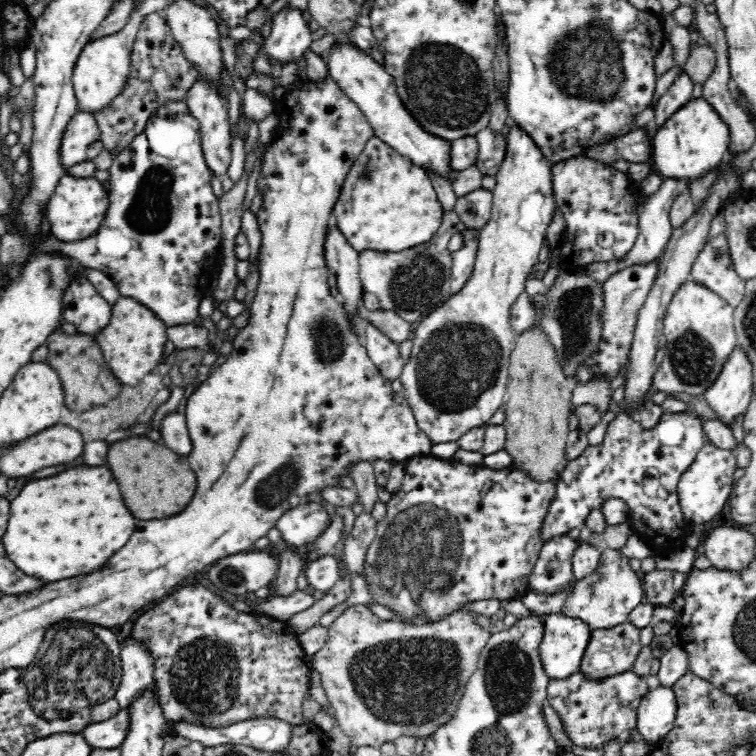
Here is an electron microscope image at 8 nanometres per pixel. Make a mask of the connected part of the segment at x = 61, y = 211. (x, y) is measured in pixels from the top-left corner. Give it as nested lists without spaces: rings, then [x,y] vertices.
[[[66,174],[58,180],[45,219],[50,223],[49,234],[64,242],[76,242],[93,235],[101,228],[109,206],[109,194],[95,177],[75,177]]]

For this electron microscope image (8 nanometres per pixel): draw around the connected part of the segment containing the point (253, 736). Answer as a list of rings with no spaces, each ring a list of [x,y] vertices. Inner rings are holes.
[[[273,718],[250,719],[240,721],[225,727],[206,727],[204,725],[196,725],[187,723],[186,721],[178,721],[173,724],[175,734],[188,738],[192,741],[202,743],[205,747],[217,747],[221,744],[242,744],[256,748],[258,750],[272,751],[273,753],[282,752],[291,739],[292,724],[283,720]]]

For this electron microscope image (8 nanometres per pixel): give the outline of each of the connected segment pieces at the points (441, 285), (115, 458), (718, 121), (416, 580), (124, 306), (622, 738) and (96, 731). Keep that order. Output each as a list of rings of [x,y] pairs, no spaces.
[[[452,210],[443,214],[441,227],[428,242],[400,252],[360,251],[359,277],[363,290],[376,295],[382,309],[395,312],[411,323],[421,321],[453,295],[450,284],[452,255],[448,250],[448,241],[455,232],[462,231],[462,228],[462,220]]]
[[[146,434],[133,435],[115,441],[108,447],[108,466],[120,484],[120,492],[130,508],[130,512],[140,520],[161,519],[177,515],[189,502],[196,490],[197,478],[189,465],[187,456],[170,450],[163,442],[151,440]]]
[[[701,97],[693,98],[682,106],[660,128],[654,129],[650,137],[650,160],[654,170],[665,178],[685,180],[688,185],[718,168],[731,142],[728,125],[712,105]]]
[[[415,456],[407,459],[404,466],[404,477],[401,486],[392,494],[390,500],[386,502],[387,514],[384,520],[376,524],[376,538],[370,544],[364,564],[363,577],[366,579],[370,594],[374,596],[376,604],[388,607],[392,612],[400,617],[398,621],[409,624],[411,617],[424,614],[432,621],[440,622],[450,617],[458,608],[468,602],[478,600],[523,600],[530,593],[529,577],[536,562],[542,545],[545,543],[540,537],[542,532],[542,522],[544,516],[548,514],[550,502],[556,496],[556,480],[534,481],[527,478],[524,471],[510,466],[508,468],[490,468],[486,466],[466,465],[458,461],[441,459],[434,456]]]
[[[121,296],[112,305],[109,323],[102,332],[96,334],[96,339],[108,368],[122,385],[136,386],[144,377],[152,375],[152,370],[157,368],[160,364],[159,360],[165,354],[165,347],[168,342],[166,338],[167,327],[167,324],[158,318],[157,314],[154,314],[146,305],[139,303],[138,299]]]
[[[633,670],[608,676],[602,680],[592,680],[584,676],[582,672],[574,672],[564,680],[549,680],[547,689],[548,703],[558,711],[560,719],[564,723],[565,730],[572,744],[582,748],[602,748],[602,745],[610,739],[618,739],[620,746],[630,740],[630,730],[637,723],[637,710],[642,698],[649,692],[646,677],[638,676]]]
[[[120,709],[112,718],[92,722],[81,730],[86,742],[93,749],[119,748],[129,727],[127,709]]]

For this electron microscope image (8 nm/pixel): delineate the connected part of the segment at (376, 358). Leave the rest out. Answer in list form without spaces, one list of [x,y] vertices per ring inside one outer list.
[[[370,321],[366,329],[366,349],[370,360],[380,369],[382,376],[392,382],[399,378],[404,368],[404,356],[399,346],[380,332]]]

